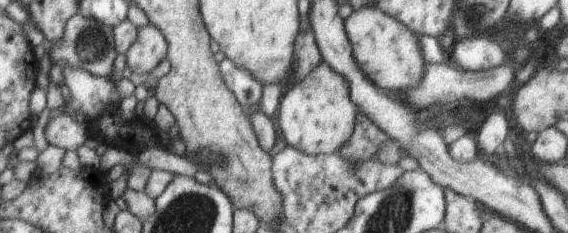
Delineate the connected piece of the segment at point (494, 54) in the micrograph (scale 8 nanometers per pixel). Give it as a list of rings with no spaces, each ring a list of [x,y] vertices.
[[[474,35],[468,39],[456,41],[454,61],[462,70],[473,72],[488,71],[502,67],[505,62],[504,51],[488,35]]]

